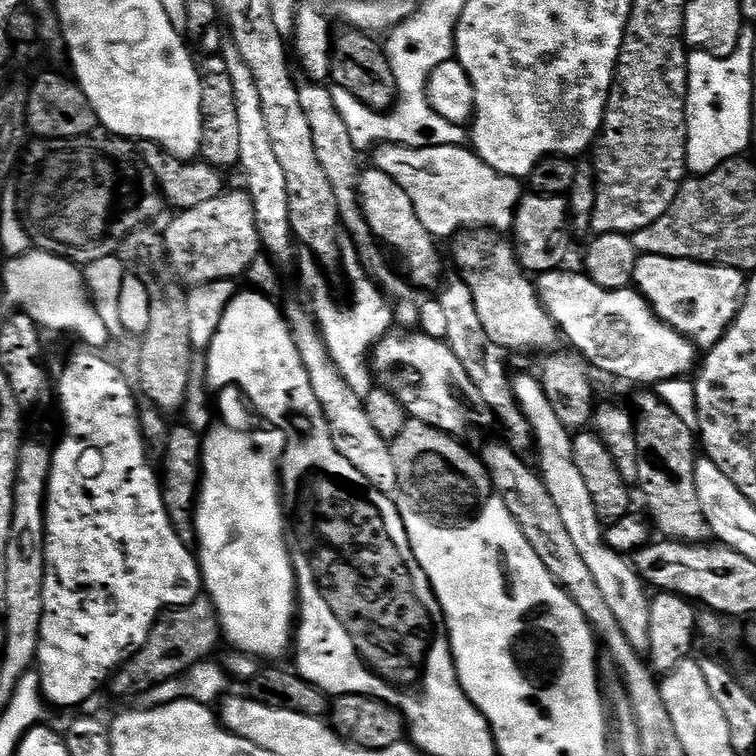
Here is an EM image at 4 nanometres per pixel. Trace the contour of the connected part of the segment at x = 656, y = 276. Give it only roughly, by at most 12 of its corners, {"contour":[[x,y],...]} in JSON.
{"contour":[[640,256],[653,314],[700,350],[724,337],[745,273]]}

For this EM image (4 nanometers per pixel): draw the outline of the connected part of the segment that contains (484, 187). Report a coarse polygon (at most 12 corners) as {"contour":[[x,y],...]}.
{"contour":[[381,144],[437,238],[516,220],[521,181],[468,146]]}

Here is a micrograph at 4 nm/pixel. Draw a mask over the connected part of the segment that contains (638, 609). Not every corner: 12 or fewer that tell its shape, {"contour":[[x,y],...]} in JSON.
{"contour":[[512,376],[554,507],[630,646],[647,653],[652,601],[574,462],[541,381]]}

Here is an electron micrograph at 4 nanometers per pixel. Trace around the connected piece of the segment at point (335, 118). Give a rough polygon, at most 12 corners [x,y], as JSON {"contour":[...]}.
{"contour":[[299,85],[314,150],[334,189],[341,225],[368,275],[395,301],[395,323],[420,322],[362,214],[360,156],[332,88]]}

